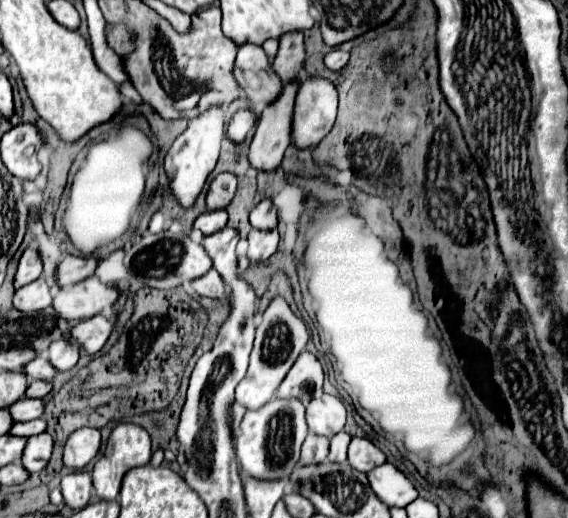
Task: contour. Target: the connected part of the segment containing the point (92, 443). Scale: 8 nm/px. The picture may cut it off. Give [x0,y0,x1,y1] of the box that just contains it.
[62,427,100,469]

